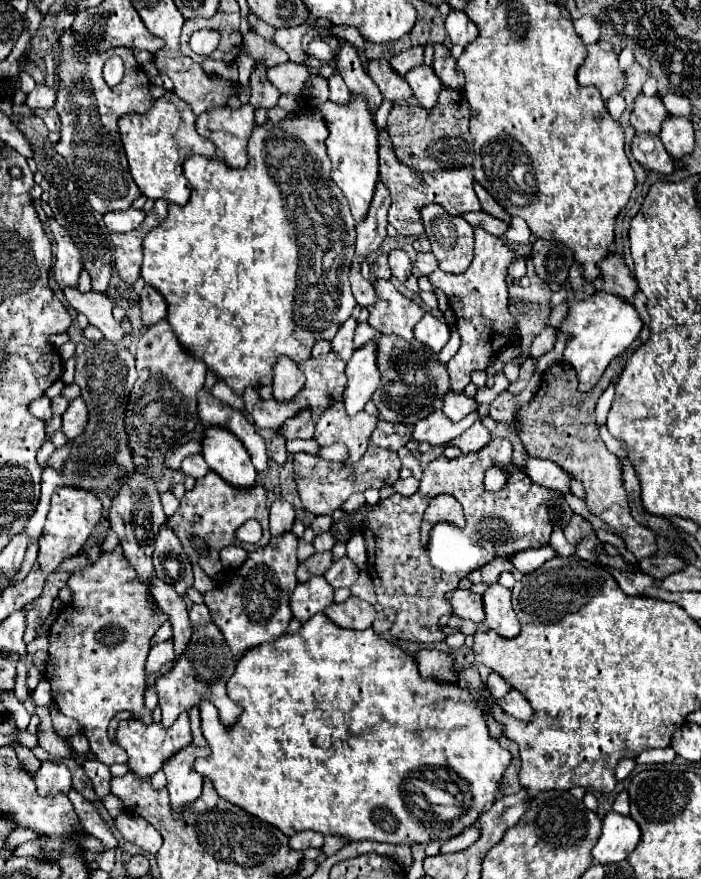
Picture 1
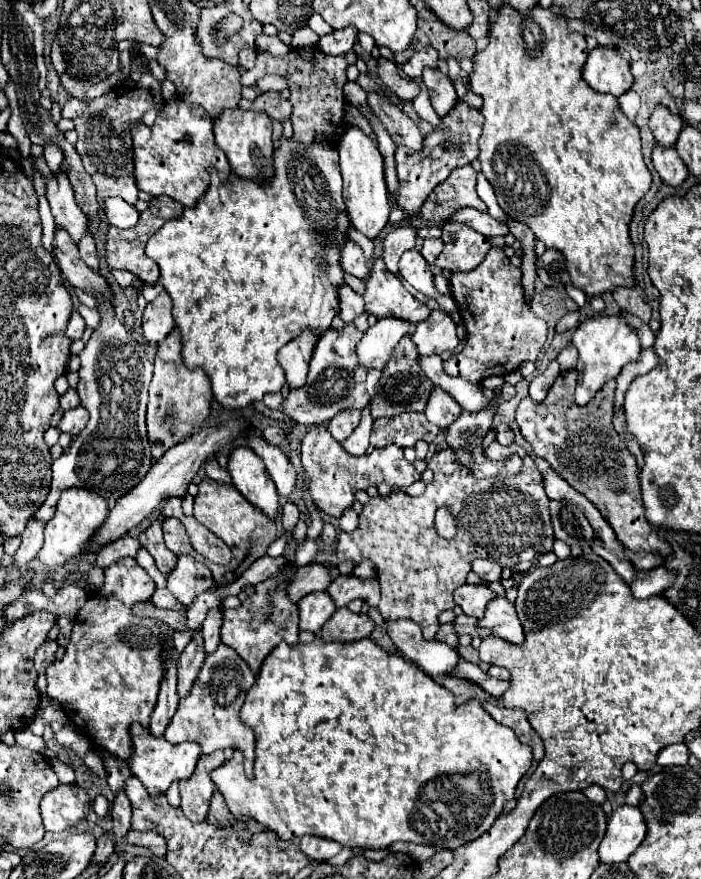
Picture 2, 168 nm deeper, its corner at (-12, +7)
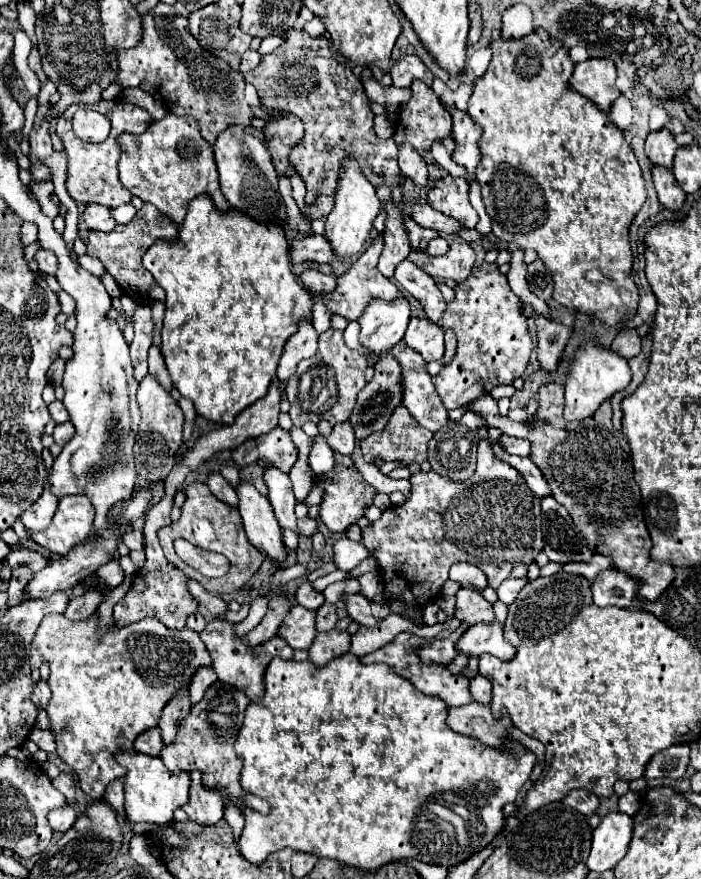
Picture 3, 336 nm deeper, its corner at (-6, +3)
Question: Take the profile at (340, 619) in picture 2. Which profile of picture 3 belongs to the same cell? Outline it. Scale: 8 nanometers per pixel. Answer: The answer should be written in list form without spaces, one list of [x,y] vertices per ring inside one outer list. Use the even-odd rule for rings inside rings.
[[[348,631],[318,633],[312,647],[308,649],[308,659],[314,665],[326,665],[328,661],[344,655],[348,649],[350,649],[350,633]]]

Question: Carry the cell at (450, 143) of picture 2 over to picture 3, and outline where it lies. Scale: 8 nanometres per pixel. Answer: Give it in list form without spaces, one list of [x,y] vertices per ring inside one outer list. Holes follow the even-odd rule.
[[[388,201],[384,205],[384,209],[388,213],[388,219],[386,219],[386,229],[382,233],[384,235],[384,249],[382,249],[382,255],[378,261],[378,271],[384,277],[392,279],[396,265],[400,261],[404,261],[412,249],[410,249],[408,235],[406,235],[404,225],[402,225],[400,209],[392,201]]]

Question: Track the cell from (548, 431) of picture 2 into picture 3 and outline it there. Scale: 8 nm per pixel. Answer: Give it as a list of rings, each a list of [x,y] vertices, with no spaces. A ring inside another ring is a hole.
[[[550,383],[540,389],[540,407],[534,423],[512,423],[508,417],[502,417],[490,395],[480,395],[466,407],[468,411],[482,415],[488,427],[498,427],[506,435],[524,437],[532,443],[530,459],[548,481],[552,497],[568,509],[574,525],[586,537],[590,551],[606,555],[612,569],[642,581],[636,593],[638,601],[656,601],[674,581],[674,567],[650,557],[652,541],[642,517],[642,499],[634,481],[630,445],[610,421],[610,401],[604,401],[590,419],[566,421],[562,417],[564,387]]]

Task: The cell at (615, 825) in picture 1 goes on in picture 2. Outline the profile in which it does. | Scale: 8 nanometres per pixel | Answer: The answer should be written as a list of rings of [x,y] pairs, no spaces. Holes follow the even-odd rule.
[[[622,805],[614,809],[608,819],[606,835],[600,843],[600,861],[602,863],[620,863],[626,861],[646,837],[646,821],[638,807]]]

